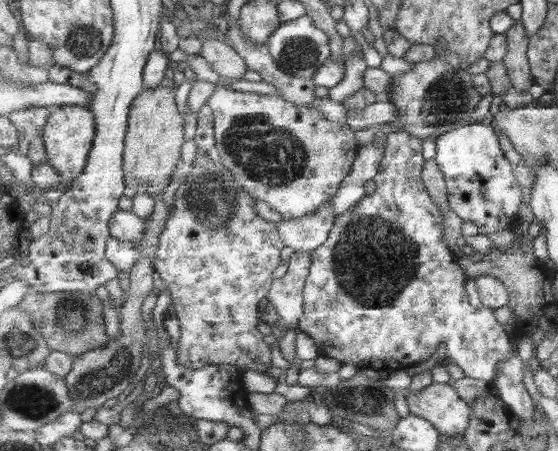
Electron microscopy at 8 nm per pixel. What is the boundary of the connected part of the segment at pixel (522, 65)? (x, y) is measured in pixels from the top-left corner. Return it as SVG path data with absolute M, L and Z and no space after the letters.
M517 20L516 25L505 32L508 38L508 53L503 61L507 67L513 87L522 94L529 92L535 83L528 59L530 38L524 22Z

